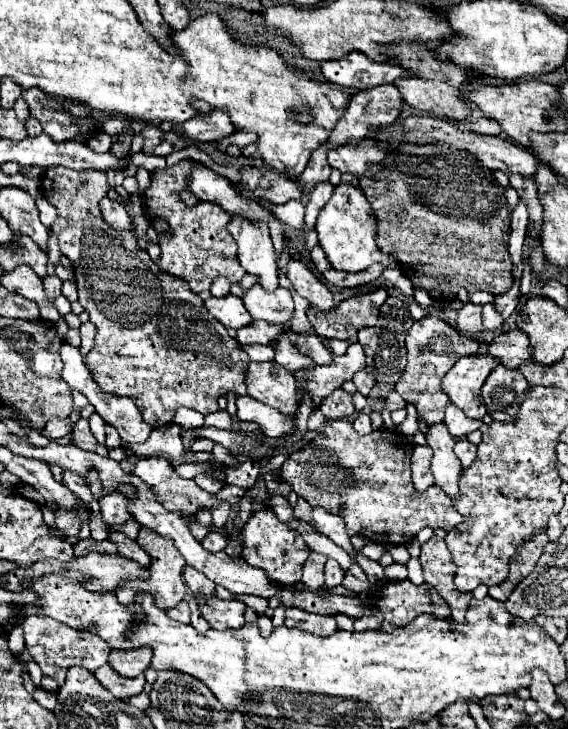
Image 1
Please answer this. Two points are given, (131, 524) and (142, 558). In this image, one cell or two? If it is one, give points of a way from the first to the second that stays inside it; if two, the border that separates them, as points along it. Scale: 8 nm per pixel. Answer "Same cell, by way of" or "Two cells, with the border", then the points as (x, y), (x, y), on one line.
Two cells, with the border (110, 532), (122, 532), (131, 540), (137, 541)

